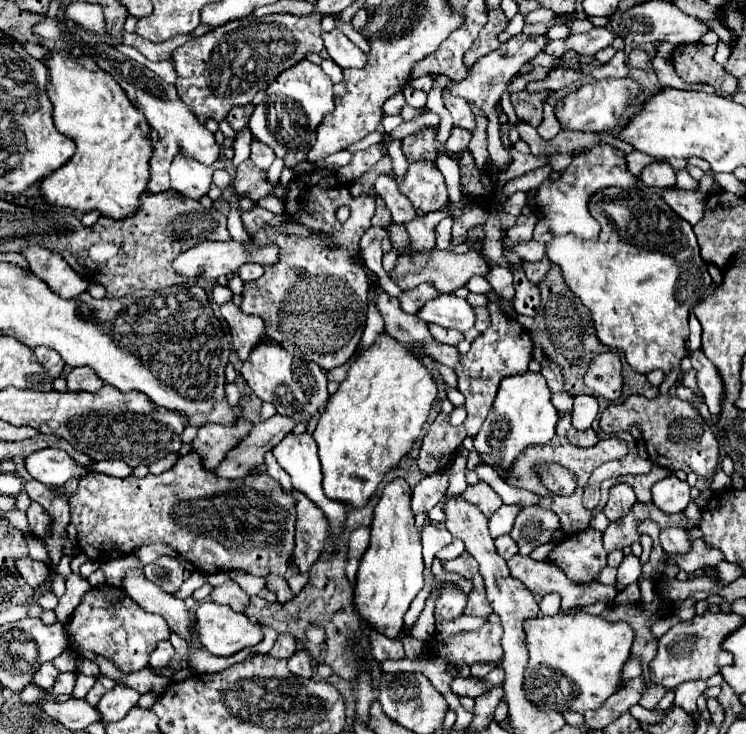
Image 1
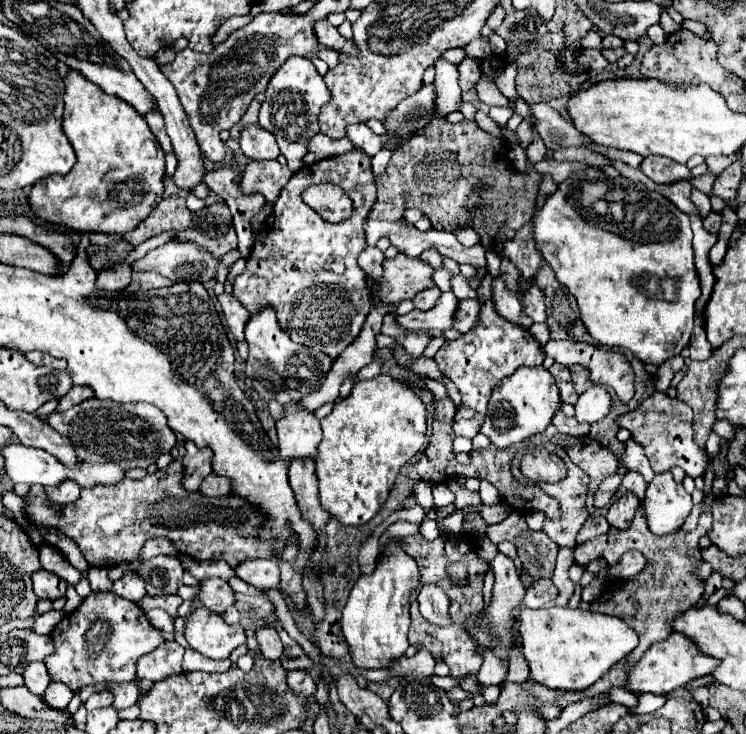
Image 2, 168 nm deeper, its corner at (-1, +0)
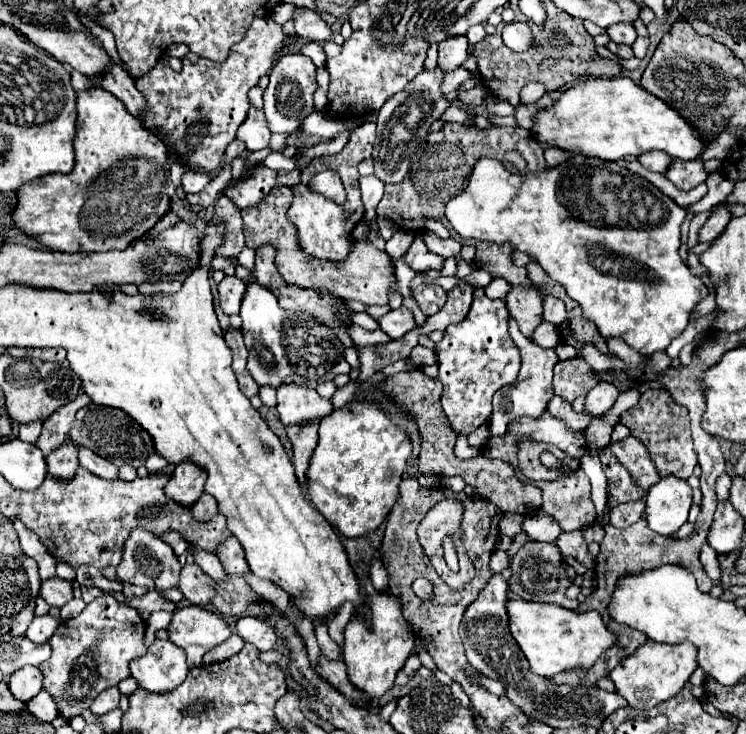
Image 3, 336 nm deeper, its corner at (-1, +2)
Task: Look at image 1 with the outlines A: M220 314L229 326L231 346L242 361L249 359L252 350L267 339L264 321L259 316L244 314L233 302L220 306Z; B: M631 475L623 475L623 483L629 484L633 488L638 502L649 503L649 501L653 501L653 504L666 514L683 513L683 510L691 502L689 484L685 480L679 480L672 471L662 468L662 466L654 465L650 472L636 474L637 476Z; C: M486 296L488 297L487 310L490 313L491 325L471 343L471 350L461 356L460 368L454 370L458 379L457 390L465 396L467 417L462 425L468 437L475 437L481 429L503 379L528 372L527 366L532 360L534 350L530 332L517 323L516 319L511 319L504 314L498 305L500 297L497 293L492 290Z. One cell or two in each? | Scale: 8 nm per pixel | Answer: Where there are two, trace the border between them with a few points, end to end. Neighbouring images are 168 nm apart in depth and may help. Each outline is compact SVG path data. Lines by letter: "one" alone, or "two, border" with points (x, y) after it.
A: one
B: two, border (672, 474), (659, 479), (651, 487), (650, 494), (652, 500)
C: one

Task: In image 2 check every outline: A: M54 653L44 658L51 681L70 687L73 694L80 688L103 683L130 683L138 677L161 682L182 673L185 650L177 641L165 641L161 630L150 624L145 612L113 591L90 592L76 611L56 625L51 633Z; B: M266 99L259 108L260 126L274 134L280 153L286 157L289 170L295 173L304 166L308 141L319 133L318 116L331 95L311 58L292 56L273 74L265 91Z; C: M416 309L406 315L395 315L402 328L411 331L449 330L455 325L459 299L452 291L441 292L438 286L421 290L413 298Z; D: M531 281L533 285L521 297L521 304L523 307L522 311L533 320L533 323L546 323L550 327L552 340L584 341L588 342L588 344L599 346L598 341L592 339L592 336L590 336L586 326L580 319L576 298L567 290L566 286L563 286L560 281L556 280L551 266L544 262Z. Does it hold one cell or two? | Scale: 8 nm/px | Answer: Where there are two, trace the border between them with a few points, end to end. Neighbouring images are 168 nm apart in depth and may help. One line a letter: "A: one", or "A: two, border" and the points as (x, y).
A: two, border (165, 641), (162, 641), (136, 661), (135, 674), (137, 676)
B: one
C: two, border (442, 292), (436, 303), (429, 309), (416, 309)
D: two, border (533, 284), (544, 294), (545, 322)

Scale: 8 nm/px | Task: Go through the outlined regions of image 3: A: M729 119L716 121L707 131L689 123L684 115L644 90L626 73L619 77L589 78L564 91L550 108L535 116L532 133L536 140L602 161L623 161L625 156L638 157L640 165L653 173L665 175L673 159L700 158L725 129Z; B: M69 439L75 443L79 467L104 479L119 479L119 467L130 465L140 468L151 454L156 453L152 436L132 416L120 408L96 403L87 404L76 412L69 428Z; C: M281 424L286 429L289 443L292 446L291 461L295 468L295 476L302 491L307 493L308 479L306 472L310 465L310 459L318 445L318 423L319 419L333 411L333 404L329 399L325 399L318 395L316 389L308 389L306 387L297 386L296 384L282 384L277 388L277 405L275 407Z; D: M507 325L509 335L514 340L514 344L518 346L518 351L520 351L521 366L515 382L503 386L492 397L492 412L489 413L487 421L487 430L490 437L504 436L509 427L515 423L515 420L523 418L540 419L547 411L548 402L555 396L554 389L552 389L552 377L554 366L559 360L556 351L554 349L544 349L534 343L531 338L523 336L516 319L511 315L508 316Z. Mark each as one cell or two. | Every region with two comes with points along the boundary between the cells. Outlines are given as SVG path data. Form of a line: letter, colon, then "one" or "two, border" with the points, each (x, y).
A: two, border (637, 156), (652, 149), (660, 149), (673, 158)
B: two, border (75, 444), (79, 443), (91, 449), (118, 467)
C: two, border (318, 420), (315, 419), (306, 426), (285, 427)
D: one

